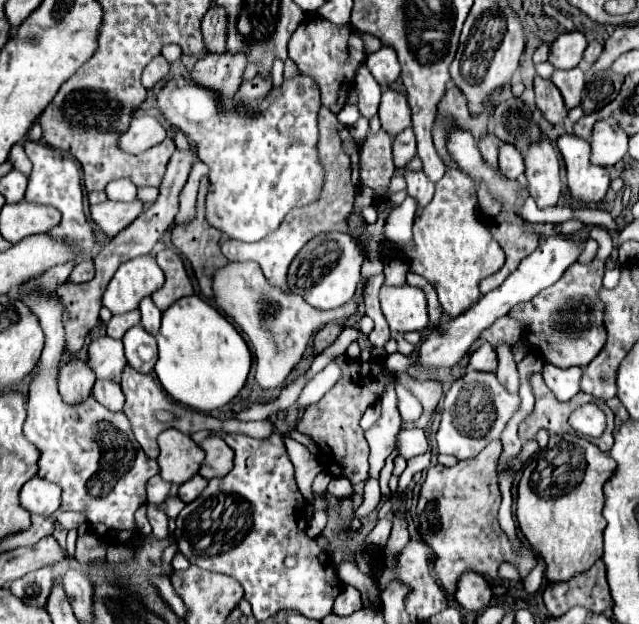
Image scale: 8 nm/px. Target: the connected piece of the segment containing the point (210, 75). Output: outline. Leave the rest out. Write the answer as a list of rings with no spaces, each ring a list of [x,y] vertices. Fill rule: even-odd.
[[[208,53],[206,57],[198,59],[192,69],[192,79],[198,85],[206,85],[220,93],[222,101],[230,101],[242,83],[242,75],[246,69],[246,55],[244,53]]]

